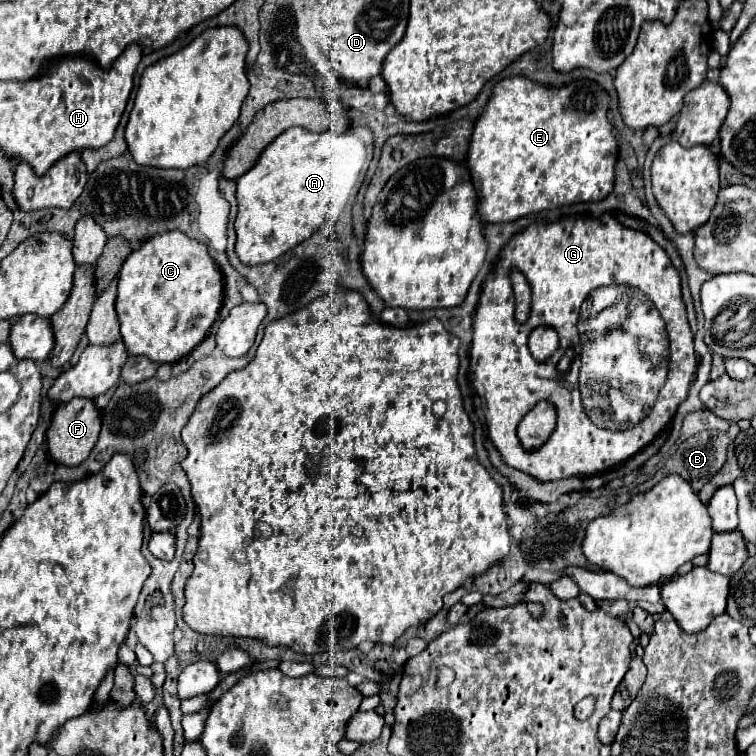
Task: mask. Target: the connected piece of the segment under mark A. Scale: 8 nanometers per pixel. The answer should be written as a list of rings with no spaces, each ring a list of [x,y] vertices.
[[[292,127],[278,135],[260,155],[256,165],[236,179],[238,191],[238,217],[236,217],[236,253],[238,259],[246,265],[268,263],[288,249],[306,241],[314,231],[318,231],[326,221],[338,221],[344,211],[354,207],[358,189],[366,177],[368,165],[372,161],[374,139],[368,129],[360,133],[342,133],[336,135],[332,131],[312,133],[304,127]]]

